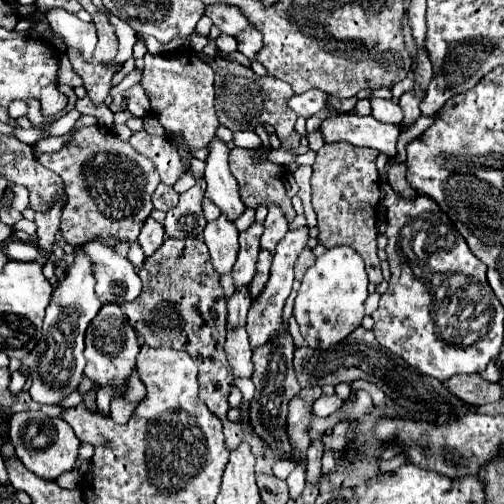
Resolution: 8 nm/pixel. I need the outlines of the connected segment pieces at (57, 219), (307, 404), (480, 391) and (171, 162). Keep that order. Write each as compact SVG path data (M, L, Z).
M57 201L47 213L37 213L37 215L35 215L37 235L39 235L37 247L39 247L41 251L51 253L51 245L53 245L53 239L55 239L55 235L57 235L59 223L61 223L61 209L63 209L63 205L65 205L65 201Z
M307 387L301 389L289 403L289 437L293 439L293 445L305 453L307 447L311 445L311 439L307 437L309 433L309 419L311 419L311 409L315 399L321 397L321 387Z
M477 373L449 377L449 391L457 395L463 403L469 403L471 407L479 407L501 399L501 385L487 383Z
M139 131L139 133L133 133L129 141L137 151L147 155L155 163L155 167L161 175L161 183L175 185L177 179L187 173L185 165L179 159L177 149L169 143L169 139L153 137L147 131Z

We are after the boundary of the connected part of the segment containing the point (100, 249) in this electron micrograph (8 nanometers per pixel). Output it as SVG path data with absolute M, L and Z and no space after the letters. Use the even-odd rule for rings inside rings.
M85 243L85 251L95 263L95 293L103 303L129 303L141 293L141 279L131 261L101 243Z

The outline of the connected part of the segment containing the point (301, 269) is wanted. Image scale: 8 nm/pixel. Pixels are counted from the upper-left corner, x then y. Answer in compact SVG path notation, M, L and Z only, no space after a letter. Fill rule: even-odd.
M303 249L301 255L297 257L297 265L295 265L295 281L301 281L305 271L315 263L315 255L311 253L311 249Z

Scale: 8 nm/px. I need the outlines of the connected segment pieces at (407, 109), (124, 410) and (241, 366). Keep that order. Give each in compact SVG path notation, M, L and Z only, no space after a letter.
M407 91L407 93L403 93L401 95L401 99L399 99L399 105L401 105L401 109L403 109L403 113L405 113L405 121L403 121L403 125L411 125L417 117L419 117L419 101L417 101L417 95L415 95L415 91Z
M137 369L125 379L125 385L119 389L119 393L111 399L111 419L117 423L127 423L133 409L141 403L145 397L145 385L141 383Z
M227 327L225 353L227 353L227 361L235 377L253 375L253 361L251 361L253 351L251 351L245 327Z

